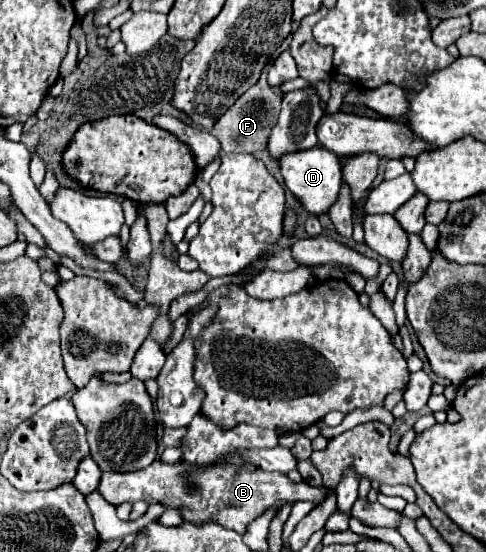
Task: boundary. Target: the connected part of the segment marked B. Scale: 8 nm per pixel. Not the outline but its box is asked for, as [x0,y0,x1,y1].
[98,460,324,534]

